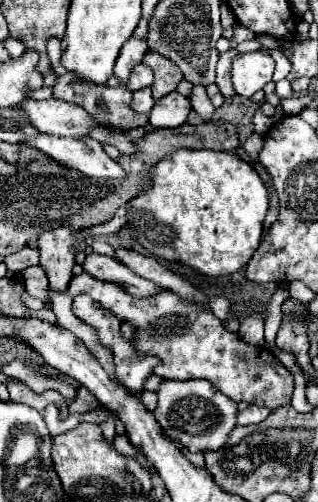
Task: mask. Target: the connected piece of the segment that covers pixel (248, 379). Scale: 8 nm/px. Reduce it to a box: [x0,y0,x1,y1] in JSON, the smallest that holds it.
[67,272,293,410]

